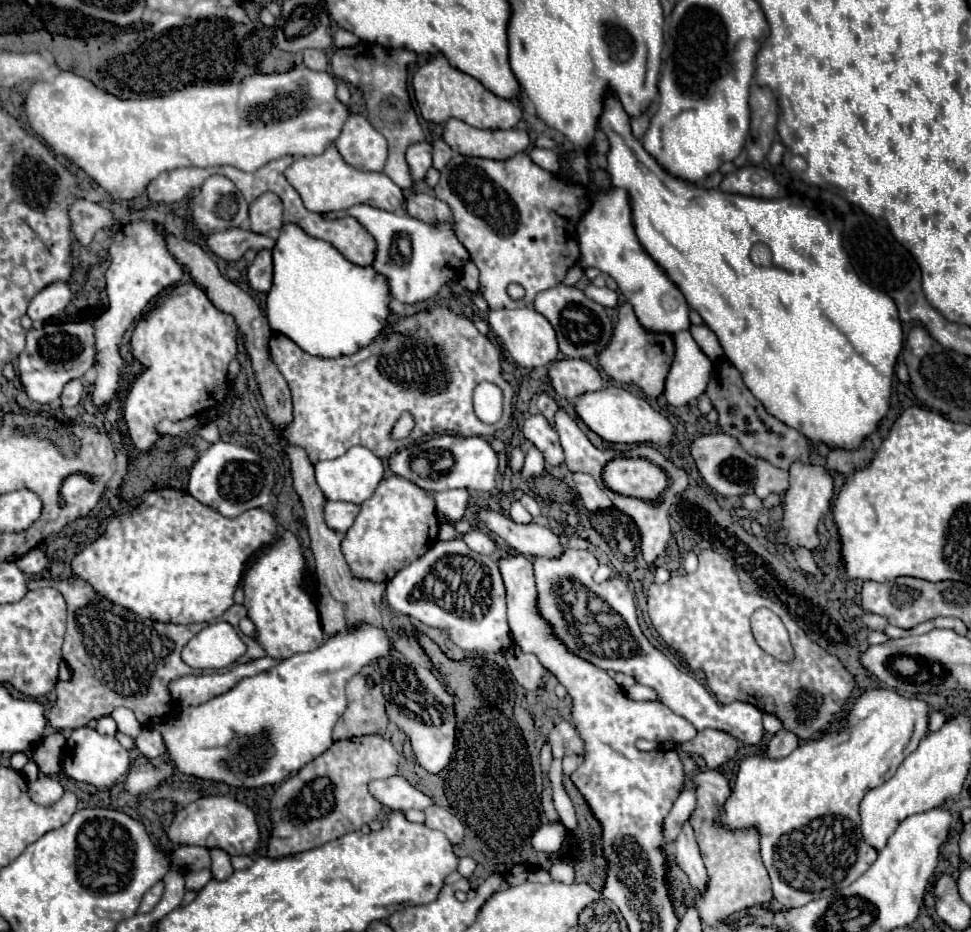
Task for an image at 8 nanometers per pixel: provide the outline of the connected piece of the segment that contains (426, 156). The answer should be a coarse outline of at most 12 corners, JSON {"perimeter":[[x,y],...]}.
{"perimeter":[[412,144],[406,152],[412,178],[424,180],[432,166],[432,146]]}

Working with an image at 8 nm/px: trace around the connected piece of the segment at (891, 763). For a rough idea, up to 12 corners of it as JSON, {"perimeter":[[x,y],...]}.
{"perimeter":[[870,688],[836,730],[740,762],[722,824],[756,826],[800,908],[876,860],[858,804],[928,732]]}

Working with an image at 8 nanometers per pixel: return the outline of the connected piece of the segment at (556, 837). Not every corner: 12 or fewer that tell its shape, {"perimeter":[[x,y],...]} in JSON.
{"perimeter":[[542,824],[532,834],[532,848],[554,854],[565,840],[563,825]]}

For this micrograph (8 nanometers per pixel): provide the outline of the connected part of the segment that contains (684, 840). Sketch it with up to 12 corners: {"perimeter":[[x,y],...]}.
{"perimeter":[[688,822],[674,842],[676,864],[702,894],[708,872]]}

